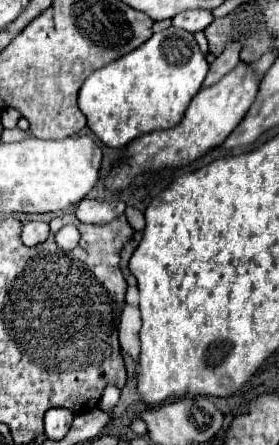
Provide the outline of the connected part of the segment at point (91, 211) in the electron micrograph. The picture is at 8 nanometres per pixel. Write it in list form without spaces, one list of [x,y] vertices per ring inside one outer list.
[[[83,199],[77,205],[77,217],[83,223],[89,225],[107,225],[115,217],[119,217],[125,211],[123,201],[95,201],[95,199]]]

